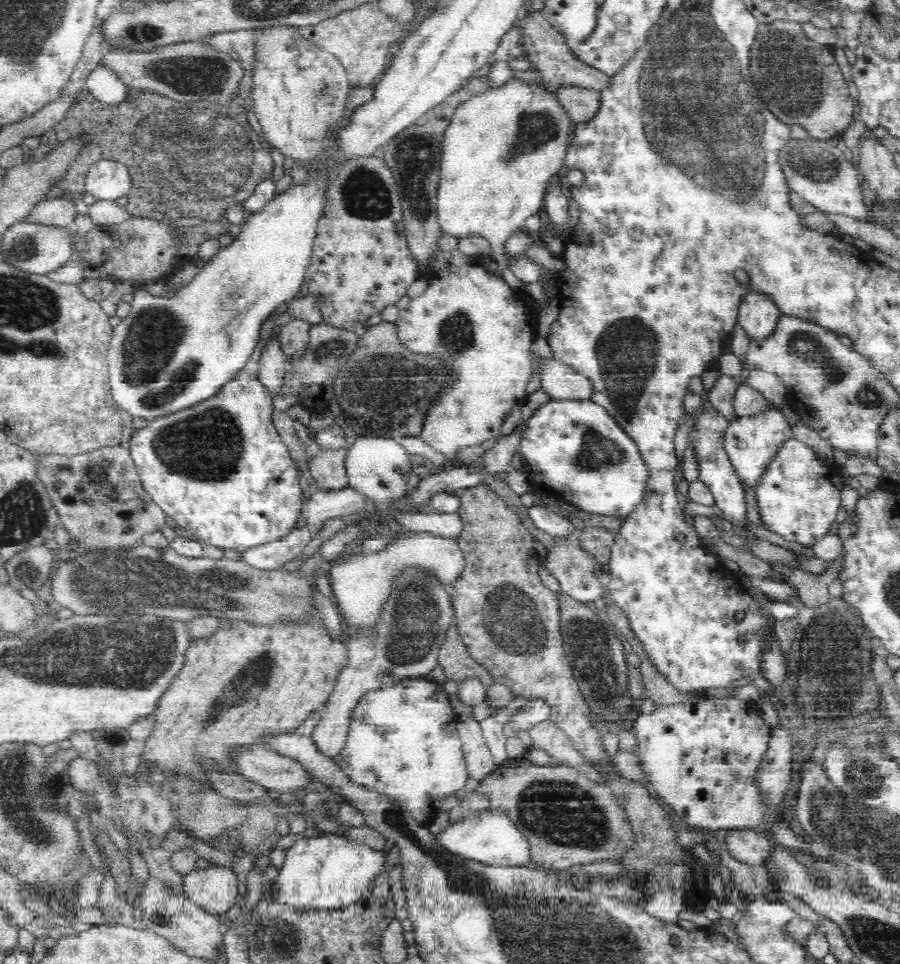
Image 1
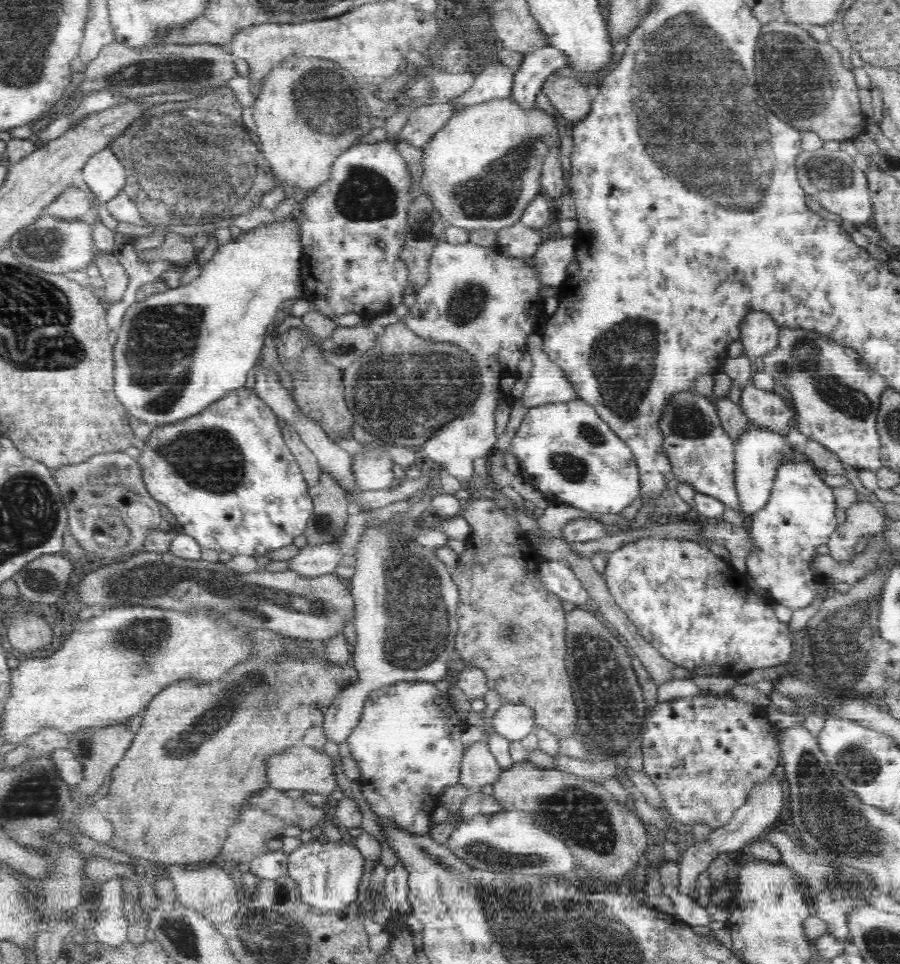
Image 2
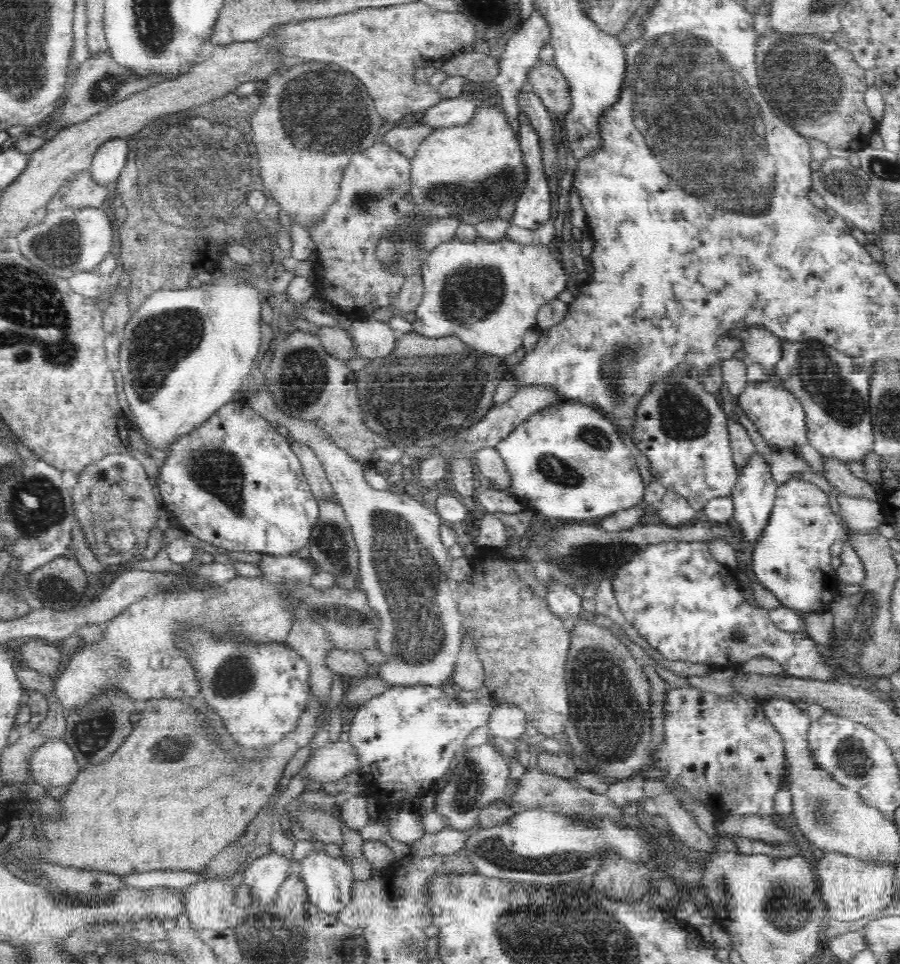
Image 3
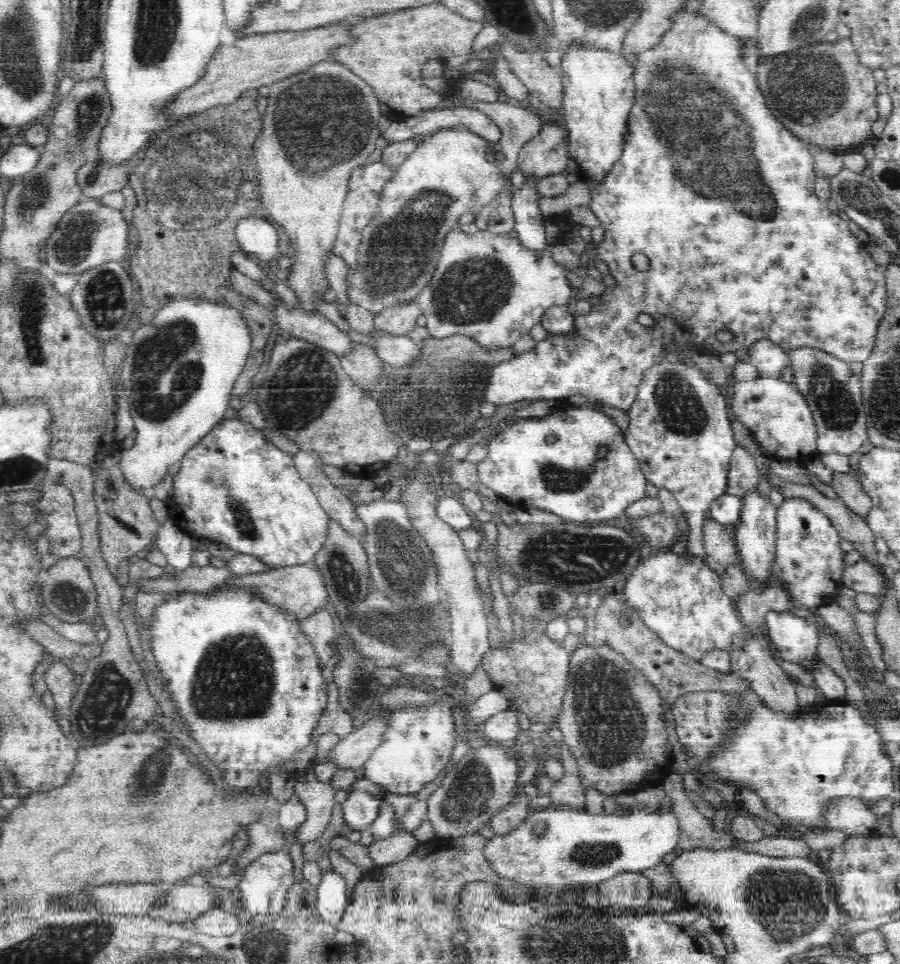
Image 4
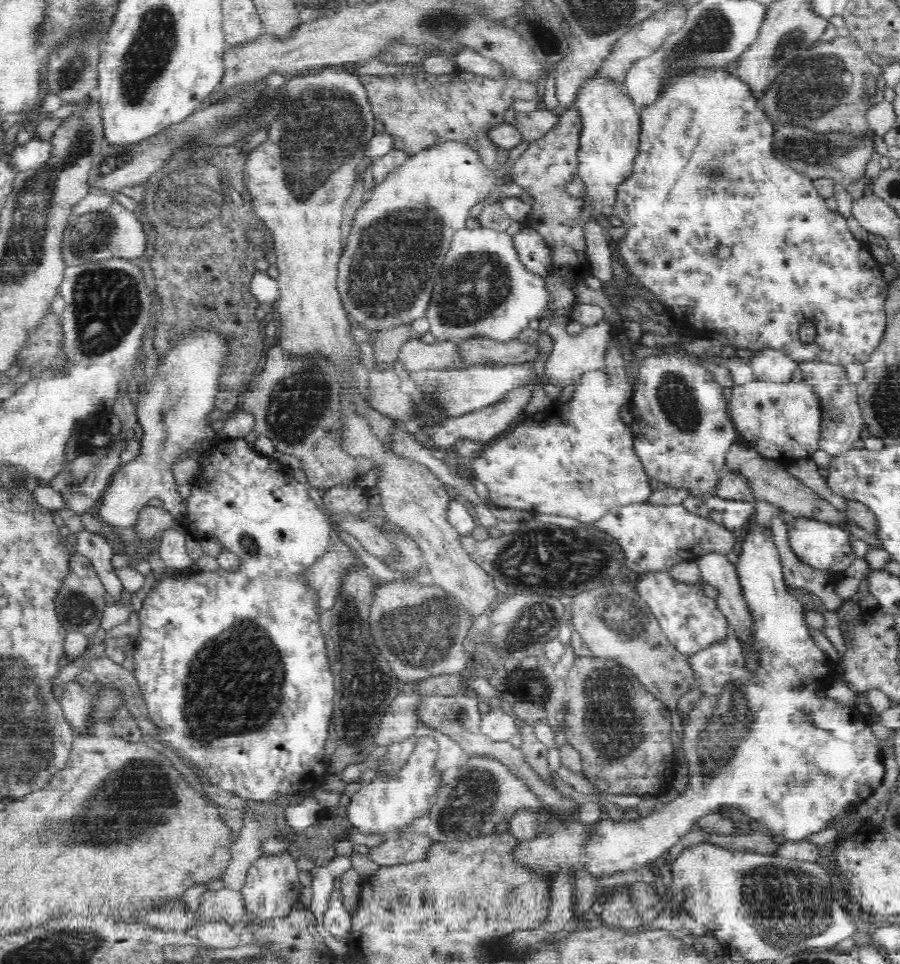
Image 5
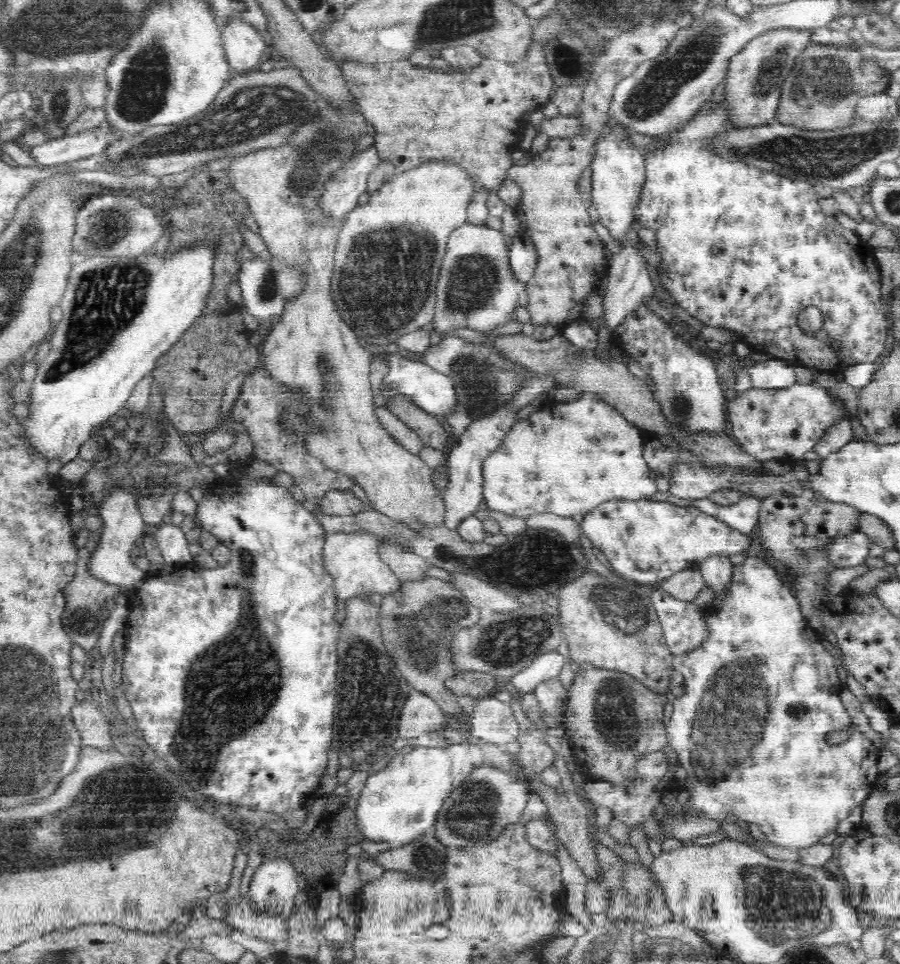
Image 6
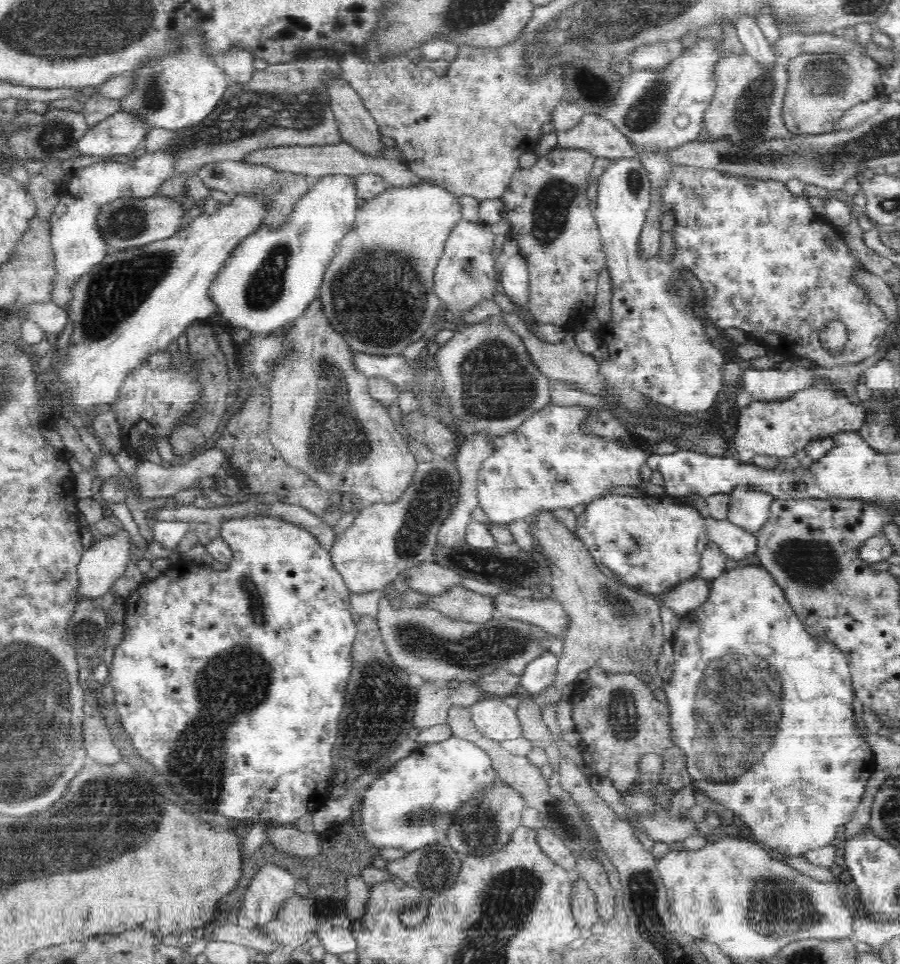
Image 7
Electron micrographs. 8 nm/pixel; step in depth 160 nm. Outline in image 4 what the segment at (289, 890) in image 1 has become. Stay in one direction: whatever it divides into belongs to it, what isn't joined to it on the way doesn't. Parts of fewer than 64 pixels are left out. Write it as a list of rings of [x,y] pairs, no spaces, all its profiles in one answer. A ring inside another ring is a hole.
[[[323,871],[317,893],[320,918],[324,923],[338,930],[339,922],[344,918],[345,908],[350,904],[343,877],[334,871]]]

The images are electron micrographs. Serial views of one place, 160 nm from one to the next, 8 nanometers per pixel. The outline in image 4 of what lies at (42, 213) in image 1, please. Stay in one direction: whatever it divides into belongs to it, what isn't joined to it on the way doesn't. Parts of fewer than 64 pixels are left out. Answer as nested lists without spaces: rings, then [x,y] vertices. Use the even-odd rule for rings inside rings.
[[[138,155],[124,162],[110,162],[103,156],[86,162],[77,172],[77,181],[85,197],[101,198],[108,192],[122,190],[129,184],[131,174],[140,164]]]

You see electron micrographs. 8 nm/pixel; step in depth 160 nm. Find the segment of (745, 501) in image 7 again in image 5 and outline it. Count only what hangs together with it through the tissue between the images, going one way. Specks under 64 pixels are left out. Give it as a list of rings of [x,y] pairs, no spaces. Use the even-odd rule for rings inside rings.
[[[714,494],[703,496],[703,501],[710,518],[731,531],[746,529],[752,522],[752,516],[755,516],[755,504],[751,502],[724,500]]]

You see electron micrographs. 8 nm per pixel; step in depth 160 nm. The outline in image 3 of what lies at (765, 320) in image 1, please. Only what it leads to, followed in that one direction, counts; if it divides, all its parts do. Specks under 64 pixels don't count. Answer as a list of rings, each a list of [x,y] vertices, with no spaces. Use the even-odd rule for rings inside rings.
[[[732,329],[732,339],[740,340],[747,353],[746,361],[759,365],[768,378],[776,374],[778,363],[782,362],[782,344],[766,329]],[[738,332],[738,334],[736,334]]]

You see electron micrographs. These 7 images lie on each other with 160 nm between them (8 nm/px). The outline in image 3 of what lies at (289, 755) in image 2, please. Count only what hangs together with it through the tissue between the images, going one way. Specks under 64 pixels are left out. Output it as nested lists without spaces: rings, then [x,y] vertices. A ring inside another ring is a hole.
[[[351,740],[328,741],[310,756],[306,762],[305,772],[308,777],[317,781],[335,781],[350,772],[361,770],[357,748]]]

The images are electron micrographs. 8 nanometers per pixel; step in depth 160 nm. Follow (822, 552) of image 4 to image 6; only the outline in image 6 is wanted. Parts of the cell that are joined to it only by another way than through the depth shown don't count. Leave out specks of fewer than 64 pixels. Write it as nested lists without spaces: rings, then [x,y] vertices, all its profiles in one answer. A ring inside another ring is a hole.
[[[862,532],[850,537],[842,537],[832,546],[832,559],[838,566],[858,566],[866,562],[870,556],[872,539]]]

